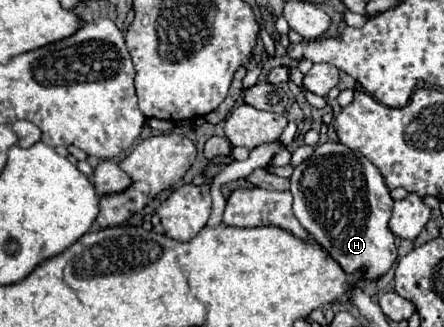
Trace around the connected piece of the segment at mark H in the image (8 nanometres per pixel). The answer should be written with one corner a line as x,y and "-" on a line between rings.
326,142
316,146
314,154
294,168
290,184
294,216
344,272
362,272
364,280
378,280
392,268
396,238
388,230
388,220
394,200
380,170
368,158
340,142

